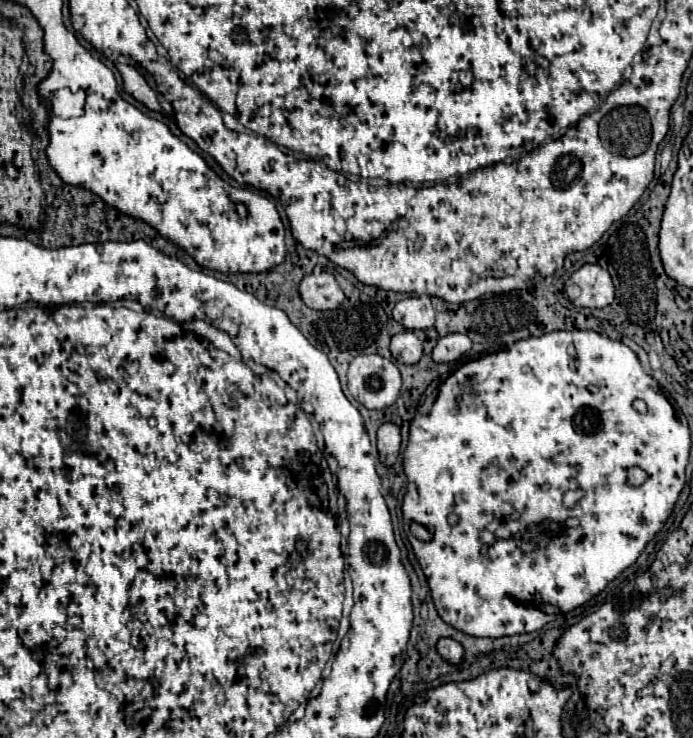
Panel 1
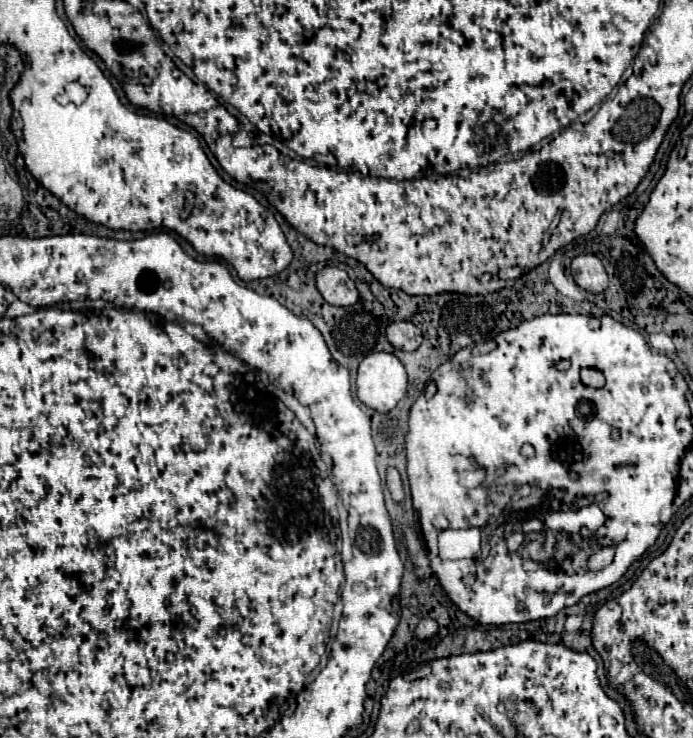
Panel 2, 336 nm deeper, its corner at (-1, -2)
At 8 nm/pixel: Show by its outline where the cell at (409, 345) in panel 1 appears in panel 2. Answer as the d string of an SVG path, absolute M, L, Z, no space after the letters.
M392 322L386 328L388 342L406 352L414 352L422 344L422 332L412 324L412 322Z

